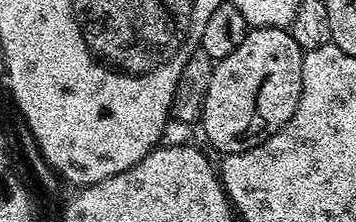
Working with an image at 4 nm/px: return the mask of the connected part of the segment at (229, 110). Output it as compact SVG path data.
M257 27L248 30L245 41L229 53L229 57L218 60L212 69L208 92L203 101L201 126L203 135L219 150L220 156L248 151L277 133L297 113L297 101L301 101L301 73L305 52L293 41L290 30L281 27Z

